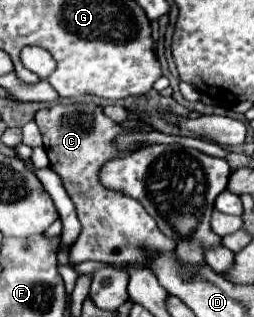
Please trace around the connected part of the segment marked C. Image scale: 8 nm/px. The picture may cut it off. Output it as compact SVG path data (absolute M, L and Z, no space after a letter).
M57 104L57 106L49 108L49 110L37 112L35 124L39 126L39 130L43 134L43 146L45 146L45 152L49 156L49 162L51 162L49 166L61 176L63 186L65 186L67 194L71 196L71 200L73 200L73 204L77 208L77 216L79 216L79 220L83 224L83 230L81 230L77 242L69 250L69 260L73 264L81 264L85 260L97 260L97 262L105 262L105 264L137 262L141 266L149 266L151 256L165 254L165 252L171 252L175 248L173 240L169 240L157 228L155 220L145 212L145 208L137 200L133 200L129 196L123 196L119 192L111 192L111 190L107 190L107 188L103 188L99 184L97 174L99 174L101 164L105 164L113 156L127 154L127 152L119 152L119 150L115 150L111 146L113 138L117 134L121 134L123 130L101 112L101 106L97 106L97 104Z

